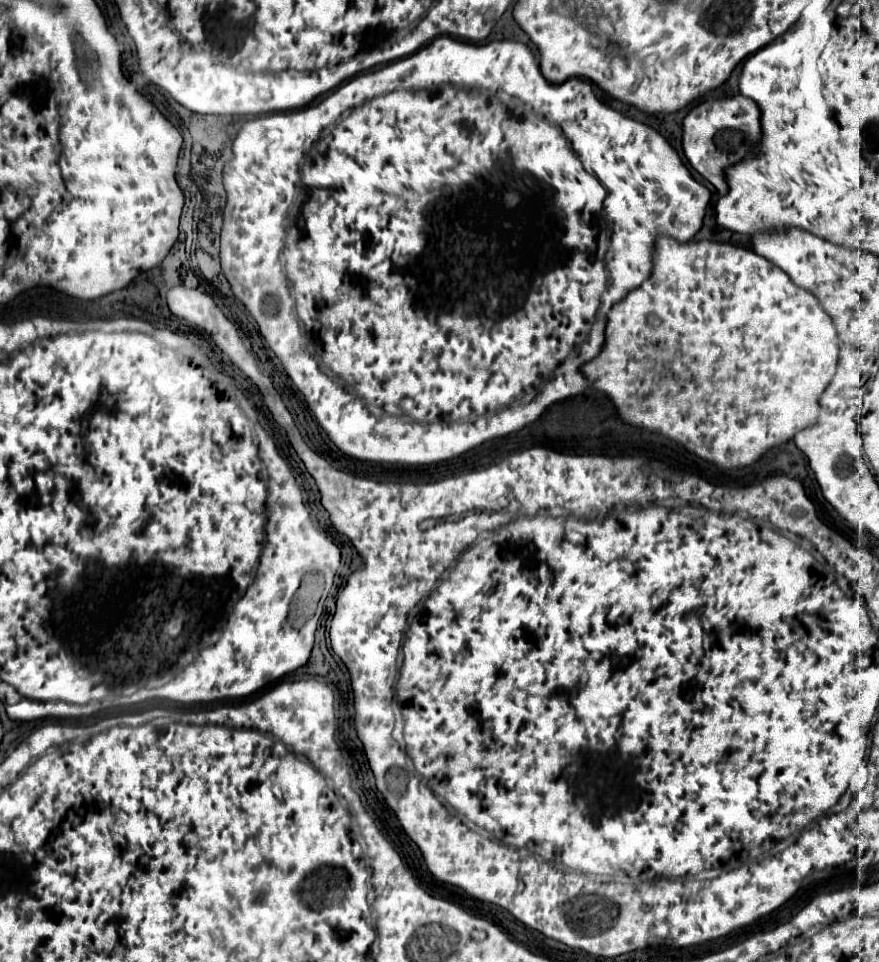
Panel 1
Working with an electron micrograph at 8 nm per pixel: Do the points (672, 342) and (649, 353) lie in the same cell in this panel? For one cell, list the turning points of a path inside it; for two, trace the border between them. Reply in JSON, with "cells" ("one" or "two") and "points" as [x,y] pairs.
{"cells":"one","points":[[658,355]]}

